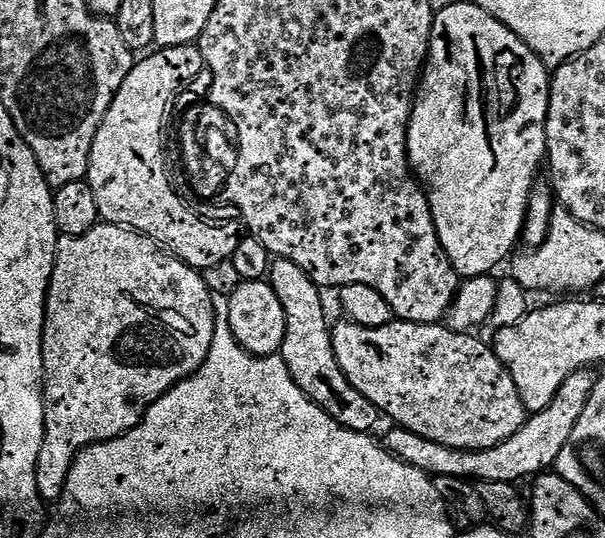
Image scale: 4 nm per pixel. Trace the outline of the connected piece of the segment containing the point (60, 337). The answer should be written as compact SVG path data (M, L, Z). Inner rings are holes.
M98 222L87 233L79 237L61 235L57 241L55 269L49 282L49 292L45 302L45 328L43 329L43 373L45 374L45 432L43 445L39 449L39 461L35 473L35 485L39 489L42 500L60 500L67 473L75 461L75 457L83 449L96 443L111 441L139 425L145 420L147 409L159 401L180 379L193 375L203 365L207 353L211 349L211 337L215 337L215 313L213 312L213 296L209 294L207 285L201 280L201 272L189 267L181 259L177 259L162 249L153 240L140 235L138 231L130 231L128 227L117 227L113 223Z

